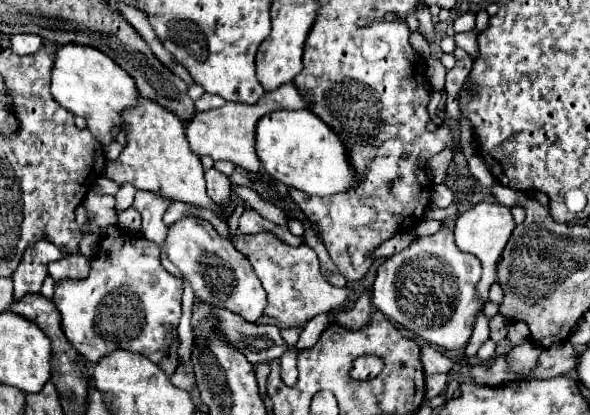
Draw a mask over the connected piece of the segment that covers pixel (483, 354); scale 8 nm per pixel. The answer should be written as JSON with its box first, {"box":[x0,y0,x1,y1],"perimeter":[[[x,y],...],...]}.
{"box":[478,339,496,361],"perimeter":[[[486,339],[486,341],[480,345],[480,349],[478,349],[478,359],[488,361],[488,359],[494,357],[494,353],[496,353],[496,343],[494,343],[492,339]]]}

